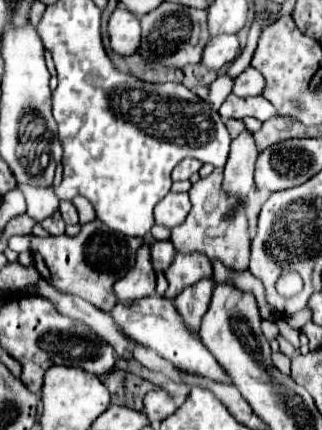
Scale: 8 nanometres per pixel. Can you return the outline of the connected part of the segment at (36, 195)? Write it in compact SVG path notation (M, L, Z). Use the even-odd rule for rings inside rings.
M25 185L25 189L21 191L27 199L27 215L33 217L37 223L41 223L45 217L49 217L59 207L59 199L51 193L51 187L41 189L33 185ZM29 195L33 195L33 199L29 199Z

